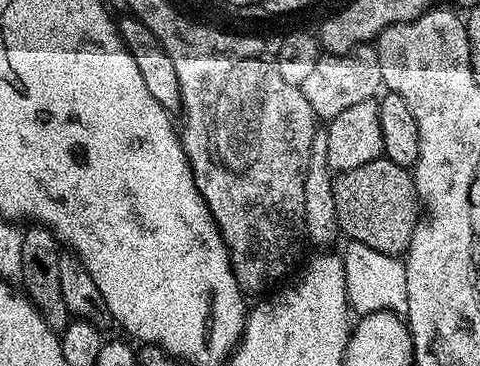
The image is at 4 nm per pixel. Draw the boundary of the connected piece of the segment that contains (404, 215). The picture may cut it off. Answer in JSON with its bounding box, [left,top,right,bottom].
[334,158,420,257]

